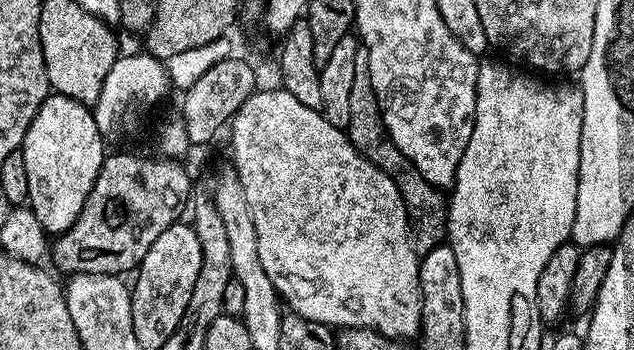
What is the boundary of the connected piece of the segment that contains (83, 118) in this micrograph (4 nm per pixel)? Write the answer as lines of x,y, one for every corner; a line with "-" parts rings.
52,92
38,108
24,137
22,153
26,160
27,205
38,216
45,234
65,234
78,220
106,157
104,142
96,115
85,103

